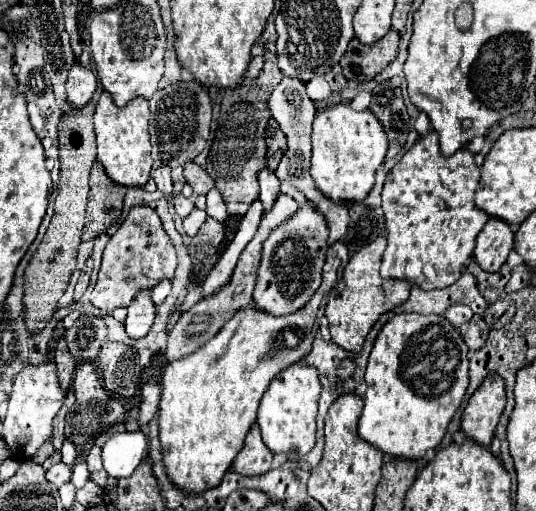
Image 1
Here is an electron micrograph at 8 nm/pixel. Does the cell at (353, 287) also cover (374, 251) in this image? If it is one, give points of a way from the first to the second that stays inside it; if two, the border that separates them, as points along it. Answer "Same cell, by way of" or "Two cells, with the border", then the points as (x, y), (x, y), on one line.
Same cell, by way of (352, 283)

